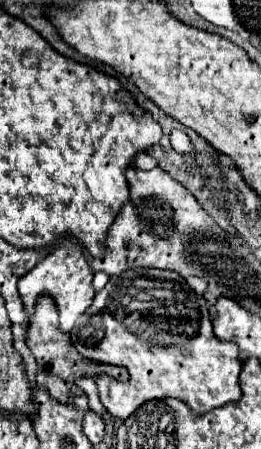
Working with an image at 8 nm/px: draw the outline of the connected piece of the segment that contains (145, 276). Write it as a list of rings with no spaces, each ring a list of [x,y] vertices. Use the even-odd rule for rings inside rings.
[[[127,269],[119,277],[111,277],[93,297],[91,307],[77,319],[71,329],[71,341],[83,357],[121,365],[129,371],[127,383],[105,374],[95,377],[99,399],[113,417],[127,419],[141,403],[161,397],[177,397],[199,415],[241,399],[237,381],[241,361],[237,359],[235,345],[215,339],[205,299],[191,291],[189,283],[177,273]],[[151,309],[165,309],[169,319],[153,319],[149,315]],[[193,311],[197,313],[197,321],[181,323],[177,319]]]

